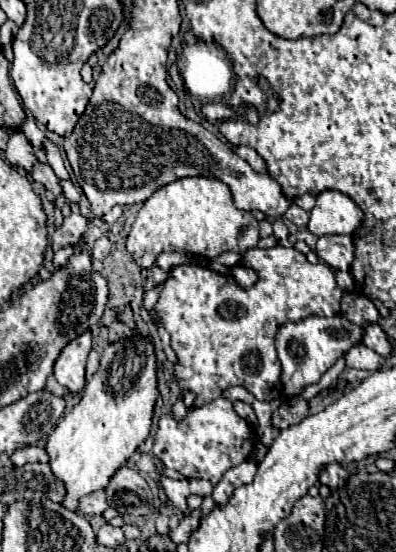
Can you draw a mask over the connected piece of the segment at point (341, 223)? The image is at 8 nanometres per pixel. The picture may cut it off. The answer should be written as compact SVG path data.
M325 190L315 200L307 228L315 236L353 234L359 220L363 220L363 212L349 196L335 190Z

